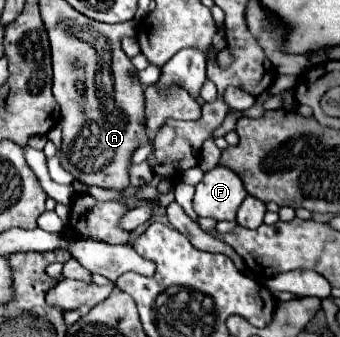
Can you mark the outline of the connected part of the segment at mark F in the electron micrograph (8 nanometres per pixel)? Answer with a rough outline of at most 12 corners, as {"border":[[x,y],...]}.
{"border":[[218,165],[196,185],[198,217],[234,221],[242,179]]}

